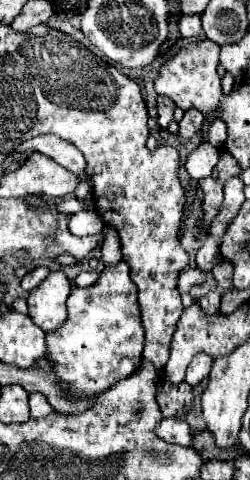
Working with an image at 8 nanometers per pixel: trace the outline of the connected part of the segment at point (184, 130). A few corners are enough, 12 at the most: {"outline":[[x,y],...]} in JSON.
{"outline":[[188,110],[178,123],[178,137],[190,139],[200,131],[204,116]]}

